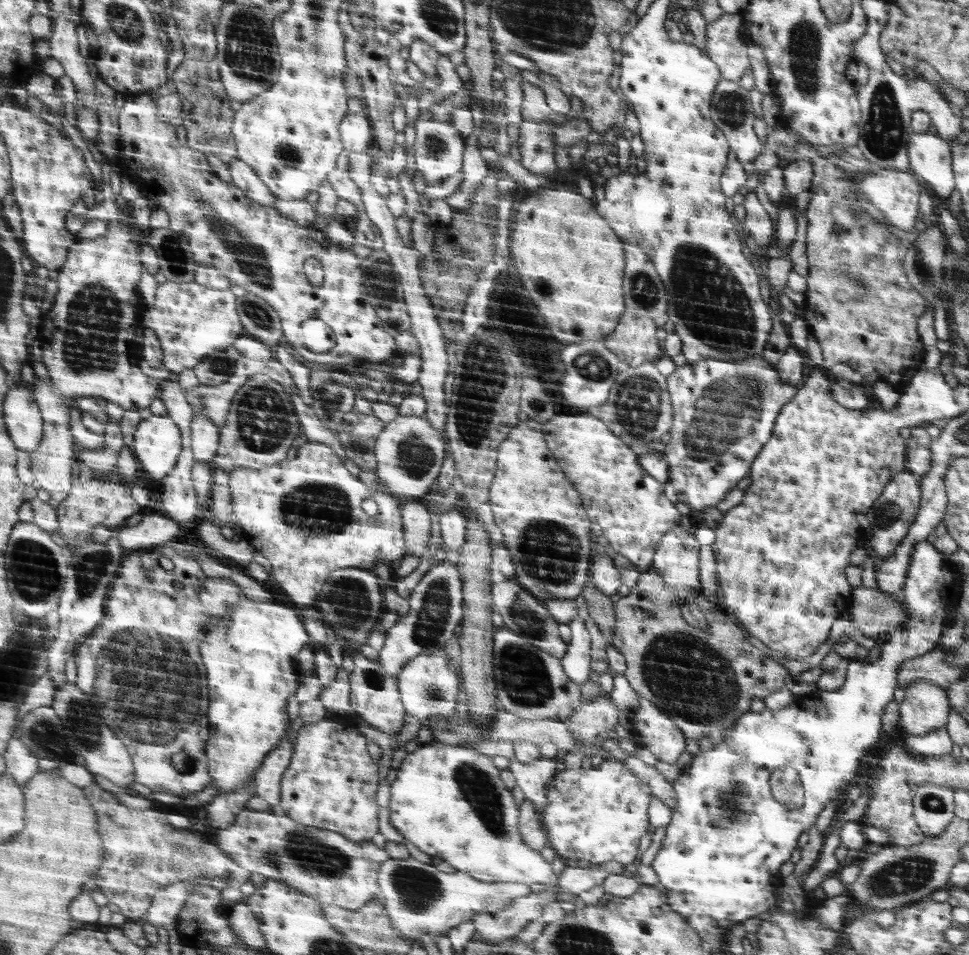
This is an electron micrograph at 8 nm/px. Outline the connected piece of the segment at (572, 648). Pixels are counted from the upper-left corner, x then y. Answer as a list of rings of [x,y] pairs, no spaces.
[[[576,616],[568,622],[572,634],[566,655],[561,659],[565,672],[576,683],[582,684],[589,680],[591,663],[591,639],[583,620]]]

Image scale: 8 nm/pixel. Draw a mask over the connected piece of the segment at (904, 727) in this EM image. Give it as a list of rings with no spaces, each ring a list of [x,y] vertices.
[[[915,680],[905,689],[904,700],[899,704],[899,728],[902,734],[922,736],[938,728],[946,728],[952,709],[948,692],[925,680]]]

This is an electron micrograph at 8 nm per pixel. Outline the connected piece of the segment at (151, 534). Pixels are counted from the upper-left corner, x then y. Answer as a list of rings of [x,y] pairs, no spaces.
[[[159,509],[145,514],[143,520],[134,527],[123,526],[118,533],[126,552],[132,552],[146,546],[163,546],[180,534],[181,526],[181,523]]]

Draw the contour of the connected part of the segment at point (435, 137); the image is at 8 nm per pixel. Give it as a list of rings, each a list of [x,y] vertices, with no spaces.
[[[430,119],[418,122],[415,128],[414,168],[415,172],[422,174],[422,180],[431,185],[446,180],[461,171],[465,142],[454,126]]]

